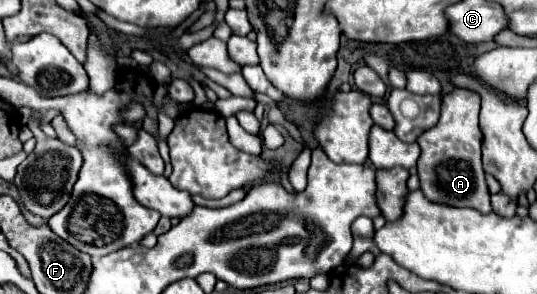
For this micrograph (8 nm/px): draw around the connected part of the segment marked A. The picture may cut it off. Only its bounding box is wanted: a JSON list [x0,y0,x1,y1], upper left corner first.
[418,88,492,214]

